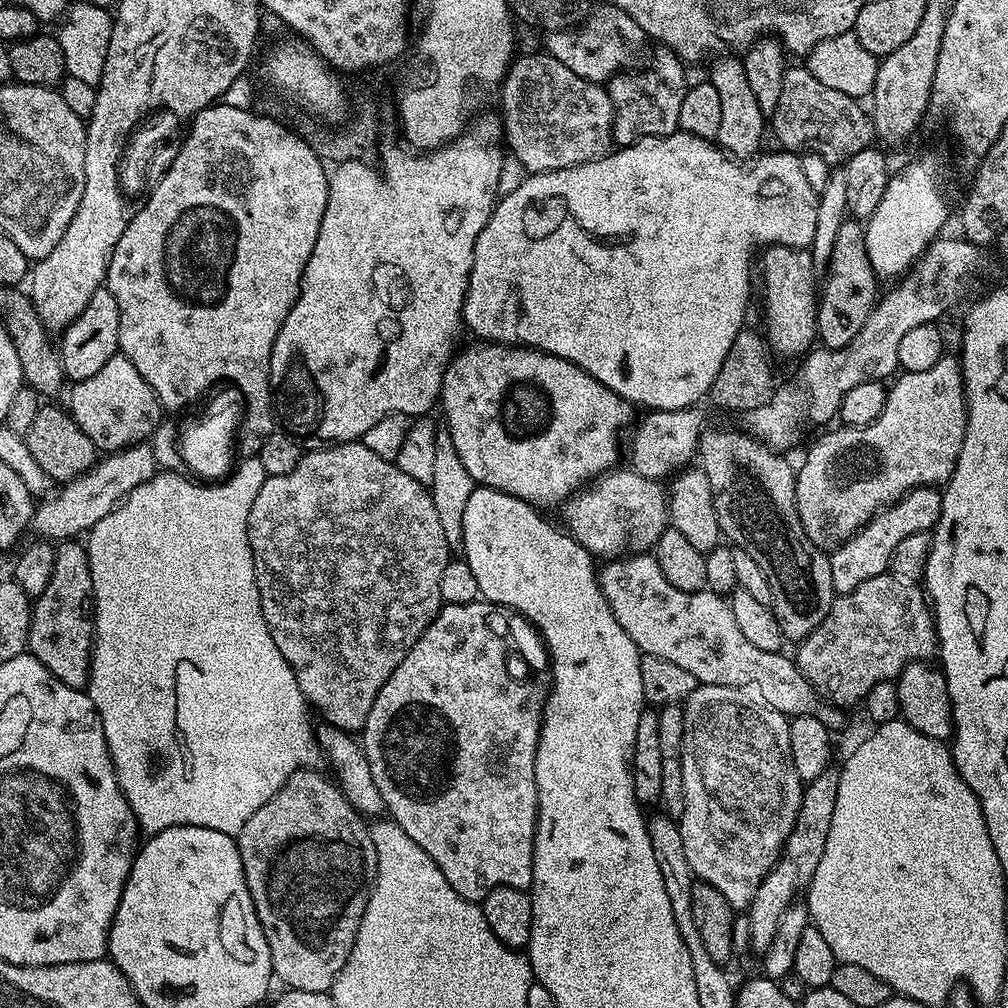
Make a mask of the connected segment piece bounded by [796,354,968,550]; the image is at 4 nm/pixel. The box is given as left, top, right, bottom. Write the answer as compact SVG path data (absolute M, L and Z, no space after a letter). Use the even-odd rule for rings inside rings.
M945 354L930 370L901 371L895 380L896 385L888 388L888 401L875 422L864 428L836 426L809 450L804 465L796 472L798 518L802 518L802 526L814 546L825 550L842 546L858 529L891 504L897 504L907 492L925 486L943 486L954 474L968 425L968 404L964 401L959 359Z

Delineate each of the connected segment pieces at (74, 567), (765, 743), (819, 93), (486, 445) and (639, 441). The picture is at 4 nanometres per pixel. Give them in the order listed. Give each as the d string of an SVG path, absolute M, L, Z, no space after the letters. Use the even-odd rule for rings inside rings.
M64 540L61 544L55 545L56 553L54 554L54 570L50 574L50 580L46 582L46 588L42 590L40 596L35 597L32 606L32 620L28 623L28 645L27 651L36 657L38 662L42 662L42 666L49 669L52 675L57 676L63 684L71 688L83 689L88 683L88 666L90 663L90 653L92 650L92 638L90 635L90 601L92 599L92 579L88 570L88 549L83 543L80 544L76 540Z
M700 684L694 694L683 705L684 709L684 743L680 746L680 761L682 762L682 790L684 791L684 809L678 818L682 847L686 849L686 862L690 862L690 870L696 880L714 886L730 902L733 910L747 909L750 903L749 893L744 888L751 889L759 884L768 871L776 865L780 851L784 848L790 830L794 830L794 822L798 818L798 810L802 806L802 798L806 787L805 781L800 779L798 770L794 768L794 758L790 754L789 717L775 712L767 704L761 702L755 695L749 694L743 688L718 686L717 684Z
M788 66L784 69L782 94L770 118L770 128L776 131L781 149L797 154L813 152L826 158L829 166L840 166L858 154L858 150L873 147L877 139L872 117L862 105L859 99L818 82L807 67Z
M472 342L465 352L457 351L448 362L448 369L444 371L442 386L440 387L439 407L444 407L443 423L448 429L450 438L454 442L454 450L458 450L458 458L462 458L462 466L466 466L466 474L477 485L485 488L496 488L500 492L510 494L514 498L522 498L528 504L533 504L537 510L563 505L569 496L580 491L593 478L613 471L617 467L616 459L620 456L620 428L627 429L633 423L634 406L628 400L623 400L614 390L602 386L602 382L595 380L586 370L582 370L574 362L566 358L558 358L549 352L542 352L539 348L527 346L509 346L507 344L493 344L491 342Z
M693 406L669 412L645 411L644 417L641 420L639 417L631 429L631 432L633 431L631 471L649 476L651 480L660 480L664 475L665 477L669 475L668 468L691 465L700 447L701 431L705 427L704 416L700 410L699 407Z

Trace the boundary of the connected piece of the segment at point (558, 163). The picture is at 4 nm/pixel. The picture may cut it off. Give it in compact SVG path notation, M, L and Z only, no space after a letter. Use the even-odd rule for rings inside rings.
M547 51L532 52L529 56L517 55L508 66L500 90L500 100L504 103L504 144L507 151L522 162L528 174L568 168L571 164L597 160L613 151L613 111L607 87L590 82L586 78L578 78L574 70L562 66L562 62L548 55Z

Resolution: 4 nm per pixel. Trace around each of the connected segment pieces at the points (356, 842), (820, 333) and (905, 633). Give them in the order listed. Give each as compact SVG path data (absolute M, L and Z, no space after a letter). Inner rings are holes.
M301 768L296 771L290 779L254 814L250 814L250 819L246 821L246 826L236 836L238 854L242 858L242 870L246 878L246 886L250 890L250 898L256 907L258 922L266 934L266 942L270 946L270 958L272 959L272 970L277 981L284 983L285 989L310 990L311 992L328 992L332 983L338 978L342 966L350 958L350 950L354 950L356 945L356 935L358 926L362 922L362 914L366 910L366 902L372 893L372 885L376 882L376 851L369 825L365 817L357 812L349 800L341 793L339 787L331 779L319 776L312 768Z
M849 218L838 226L838 239L834 244L834 254L828 259L826 275L818 292L818 318L816 334L825 348L841 348L854 342L854 334L866 326L872 307L877 302L878 291L876 271L870 266L870 254L866 252L865 225L855 218Z
M883 572L882 574L878 574L878 578L870 578L868 581L862 582L862 586L858 586L858 590L839 593L839 595L833 599L832 605L830 606L830 614L826 614L826 618L807 638L799 641L797 648L800 648L797 652L794 652L794 659L797 666L800 667L802 674L812 683L823 699L836 706L845 706L844 704L859 705L861 701L863 701L864 696L870 694L870 690L874 686L878 686L878 682L886 682L887 680L895 681L896 677L899 676L901 670L907 666L907 664L928 662L937 655L938 641L936 639L936 622L932 615L930 601L919 583L911 580L899 580L896 576L888 572Z

